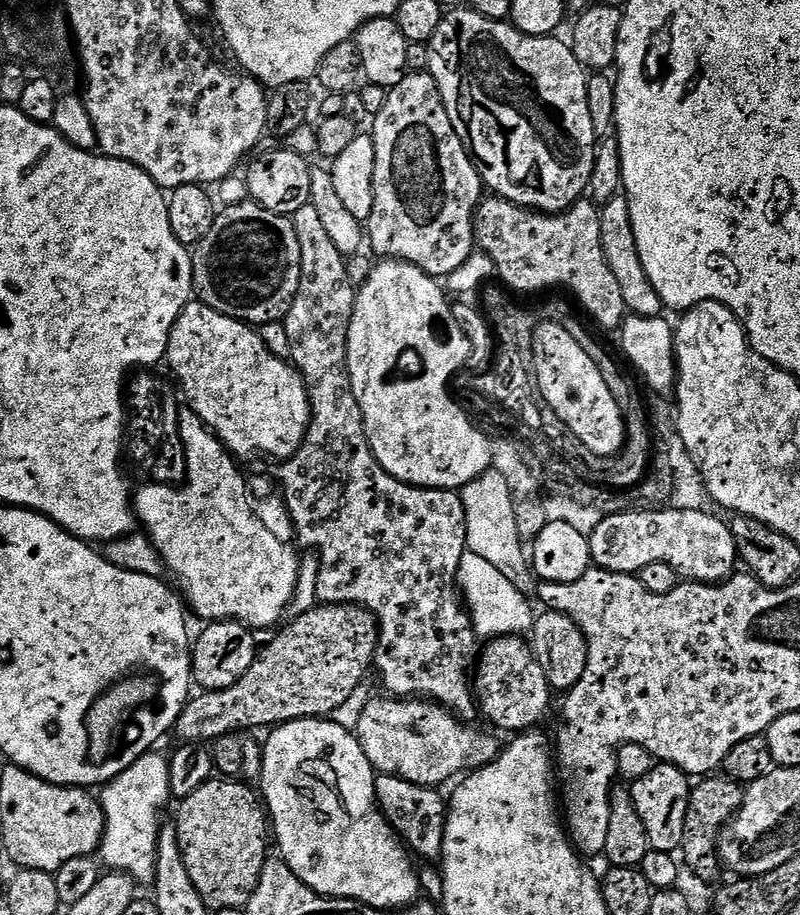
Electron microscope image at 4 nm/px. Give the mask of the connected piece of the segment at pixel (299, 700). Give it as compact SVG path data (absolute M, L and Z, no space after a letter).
M321 603L300 613L301 616L293 624L285 623L265 648L263 645L254 666L237 684L219 690L204 690L201 691L201 696L193 695L176 720L175 736L188 742L196 742L242 730L246 731L240 733L252 732L250 730L264 728L267 724L277 726L308 717L328 718L356 694L376 656L377 617L367 608L355 603Z

